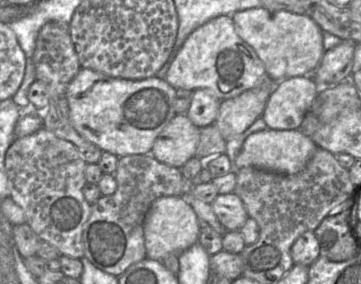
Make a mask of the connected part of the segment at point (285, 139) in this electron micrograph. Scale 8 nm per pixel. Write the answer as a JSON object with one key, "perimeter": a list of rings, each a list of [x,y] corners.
{"perimeter":[[[266,129],[249,135],[235,159],[235,169],[255,167],[280,174],[296,174],[304,169],[318,146],[299,129]]]}

